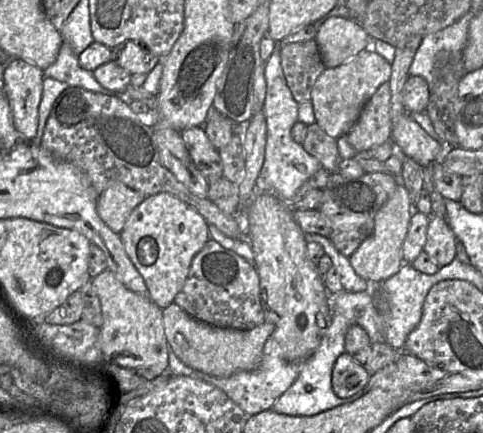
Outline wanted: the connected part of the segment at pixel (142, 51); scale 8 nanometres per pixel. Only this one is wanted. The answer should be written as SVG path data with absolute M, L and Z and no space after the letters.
M127 40L111 49L111 61L126 69L131 75L148 75L161 59L140 43Z

